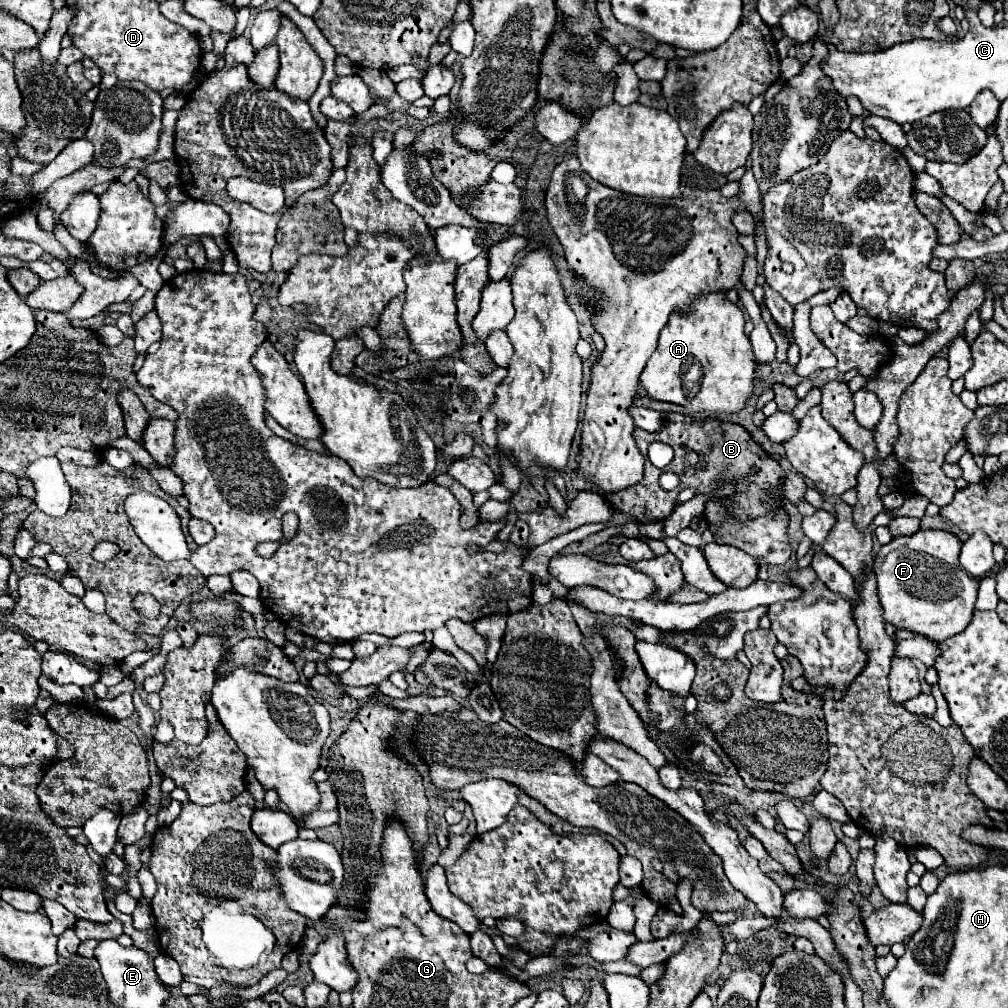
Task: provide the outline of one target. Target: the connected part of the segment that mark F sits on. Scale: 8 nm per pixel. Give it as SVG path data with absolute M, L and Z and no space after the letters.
M918 530L912 536L894 538L886 546L882 546L874 558L872 570L878 578L878 596L884 608L884 622L890 622L898 630L904 628L922 634L934 642L942 642L954 634L960 634L972 620L978 592L978 580L966 574L966 570L958 562L960 546L962 542L946 530Z

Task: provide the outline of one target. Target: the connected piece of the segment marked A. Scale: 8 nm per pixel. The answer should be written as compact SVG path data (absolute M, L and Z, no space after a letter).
M714 292L710 296L700 296L690 316L670 316L666 328L662 328L660 332L658 346L642 372L642 386L654 400L684 406L688 414L740 412L746 406L748 398L754 394L754 370L756 358L752 352L752 344L744 334L742 310L736 304L728 302L722 292Z

